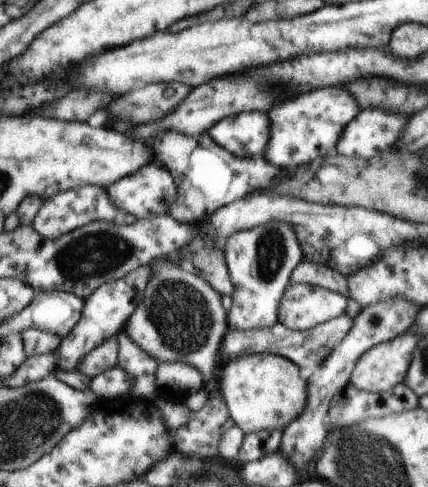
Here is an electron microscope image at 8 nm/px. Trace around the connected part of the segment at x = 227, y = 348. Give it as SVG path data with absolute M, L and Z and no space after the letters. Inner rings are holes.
M344 314L330 319L308 330L290 330L283 324L275 323L269 327L251 328L246 330L231 329L222 341L221 362L227 362L233 358L247 354L278 354L288 358L304 372L314 370L329 355L332 347L335 347L347 330L351 327L352 320Z

